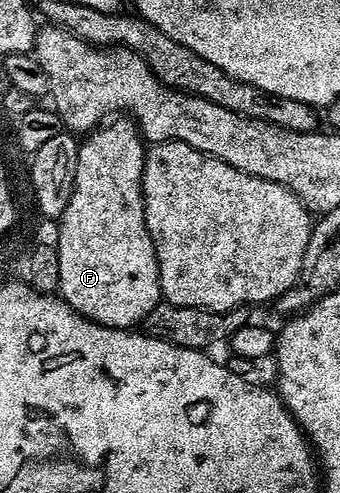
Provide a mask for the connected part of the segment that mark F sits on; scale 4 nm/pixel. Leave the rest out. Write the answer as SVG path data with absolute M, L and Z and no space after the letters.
M115 116L104 121L86 135L87 139L79 142L79 155L75 161L75 179L69 196L69 204L65 212L57 219L59 226L59 242L57 249L60 260L60 282L58 293L64 302L68 302L78 314L91 322L99 322L103 326L120 328L135 328L142 323L143 317L161 300L159 292L159 265L155 255L155 241L147 227L147 217L143 211L143 159L145 157L145 142L139 133L139 127L127 116Z

